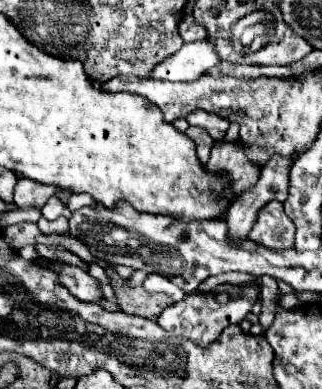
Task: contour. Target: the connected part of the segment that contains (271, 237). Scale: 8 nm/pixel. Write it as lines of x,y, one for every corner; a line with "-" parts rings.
280,201
266,203
258,211
258,219
248,237
270,249
294,247
294,223
288,219
288,215
284,215

